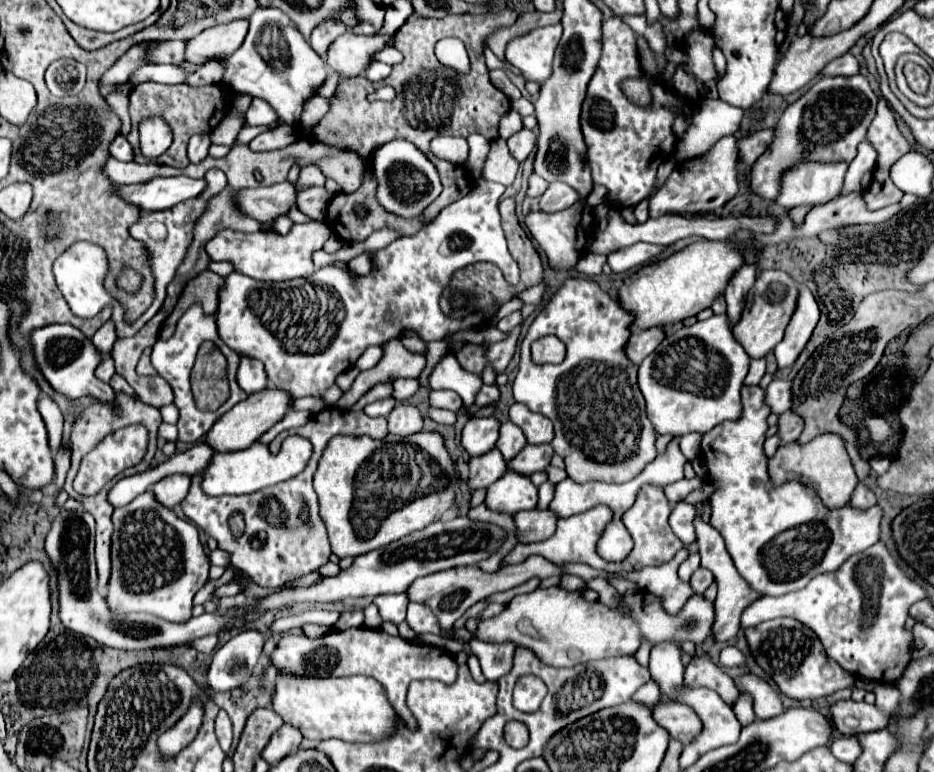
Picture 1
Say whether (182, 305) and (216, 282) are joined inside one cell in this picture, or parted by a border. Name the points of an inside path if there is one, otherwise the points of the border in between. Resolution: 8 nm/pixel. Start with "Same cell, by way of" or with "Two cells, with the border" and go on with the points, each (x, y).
Same cell, by way of (205, 286)

